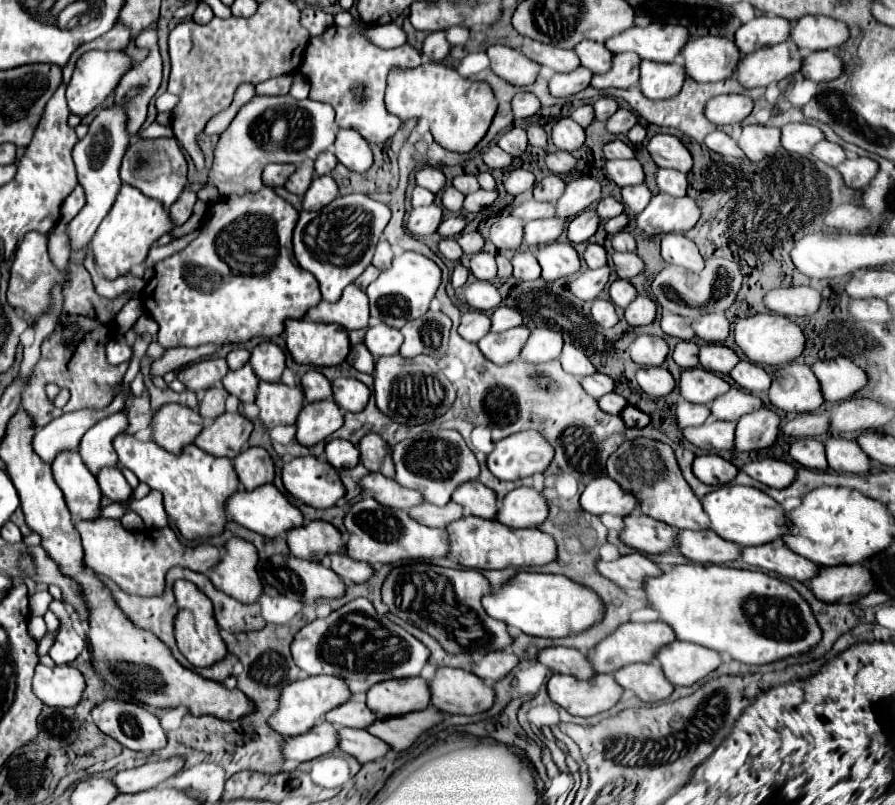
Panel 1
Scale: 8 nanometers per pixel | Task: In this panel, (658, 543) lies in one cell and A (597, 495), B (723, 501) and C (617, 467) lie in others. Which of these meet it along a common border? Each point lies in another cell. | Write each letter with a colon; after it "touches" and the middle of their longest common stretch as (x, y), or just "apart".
A: touches (629, 512)
B: apart
C: touches (657, 519)

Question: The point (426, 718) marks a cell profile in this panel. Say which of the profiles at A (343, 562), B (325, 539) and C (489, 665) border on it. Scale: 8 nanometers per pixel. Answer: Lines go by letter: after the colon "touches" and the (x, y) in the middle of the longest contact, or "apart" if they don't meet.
A: apart
B: apart
C: apart

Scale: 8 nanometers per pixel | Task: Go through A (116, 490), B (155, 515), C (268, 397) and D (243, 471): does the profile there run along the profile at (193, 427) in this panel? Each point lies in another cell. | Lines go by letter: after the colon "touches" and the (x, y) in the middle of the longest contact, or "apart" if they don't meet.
A: apart
B: apart
C: apart
D: apart

